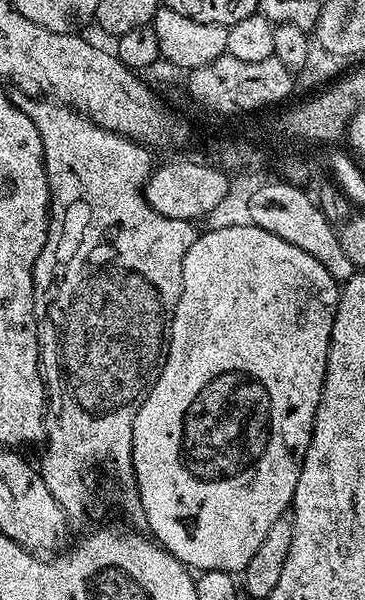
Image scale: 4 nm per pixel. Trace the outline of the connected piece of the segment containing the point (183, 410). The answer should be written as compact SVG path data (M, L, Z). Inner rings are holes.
M251 224L244 226L220 226L217 230L201 233L190 244L182 264L182 296L172 317L170 333L166 339L164 366L150 388L142 408L134 416L132 433L132 463L136 473L136 496L142 500L142 512L148 521L146 530L165 550L193 571L221 570L233 576L239 575L250 564L254 552L261 546L266 532L270 532L274 520L289 513L292 497L298 488L298 476L310 444L312 425L320 403L322 384L326 376L326 356L330 344L332 321L340 299L338 284L302 248L278 240L270 232Z

